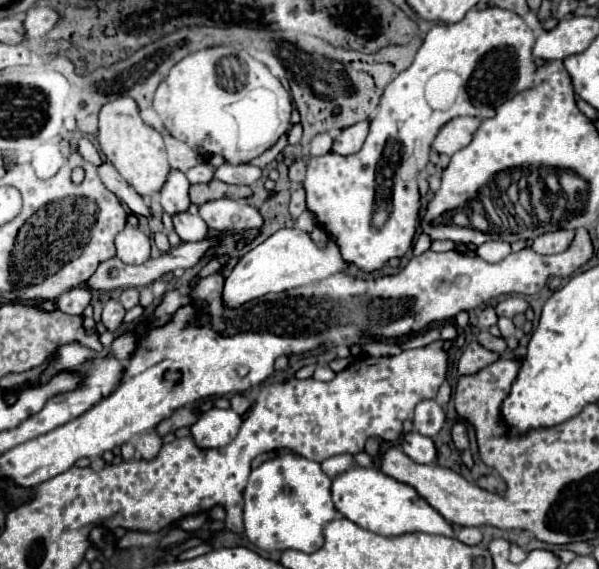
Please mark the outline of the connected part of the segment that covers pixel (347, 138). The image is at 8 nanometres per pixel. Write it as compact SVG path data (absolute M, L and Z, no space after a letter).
M360 121L348 129L342 129L342 133L334 139L332 151L338 155L352 155L360 151L360 147L364 145L364 139L368 137L368 127L370 127L370 121Z

